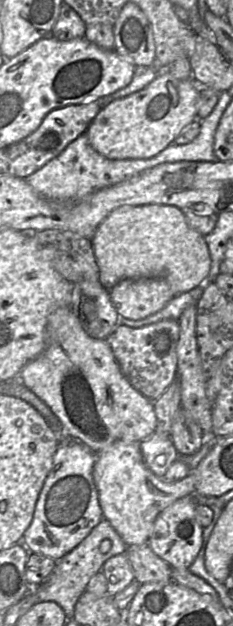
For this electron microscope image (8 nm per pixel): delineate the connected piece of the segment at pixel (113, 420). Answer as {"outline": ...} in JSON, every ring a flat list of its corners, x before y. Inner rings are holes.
{"outline":[[70,307,58,308,50,314,45,349,23,367,19,380,52,410,67,437,82,443,96,455,118,441,141,443,156,430,154,401,130,384,107,340,90,337]]}

